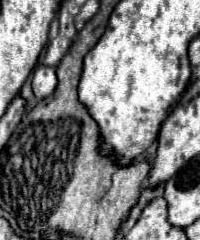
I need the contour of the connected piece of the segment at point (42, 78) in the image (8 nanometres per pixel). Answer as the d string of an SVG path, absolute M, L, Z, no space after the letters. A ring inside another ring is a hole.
M39 65L33 73L33 93L37 99L49 97L57 87L57 75L55 75L55 67L47 67L47 65Z

